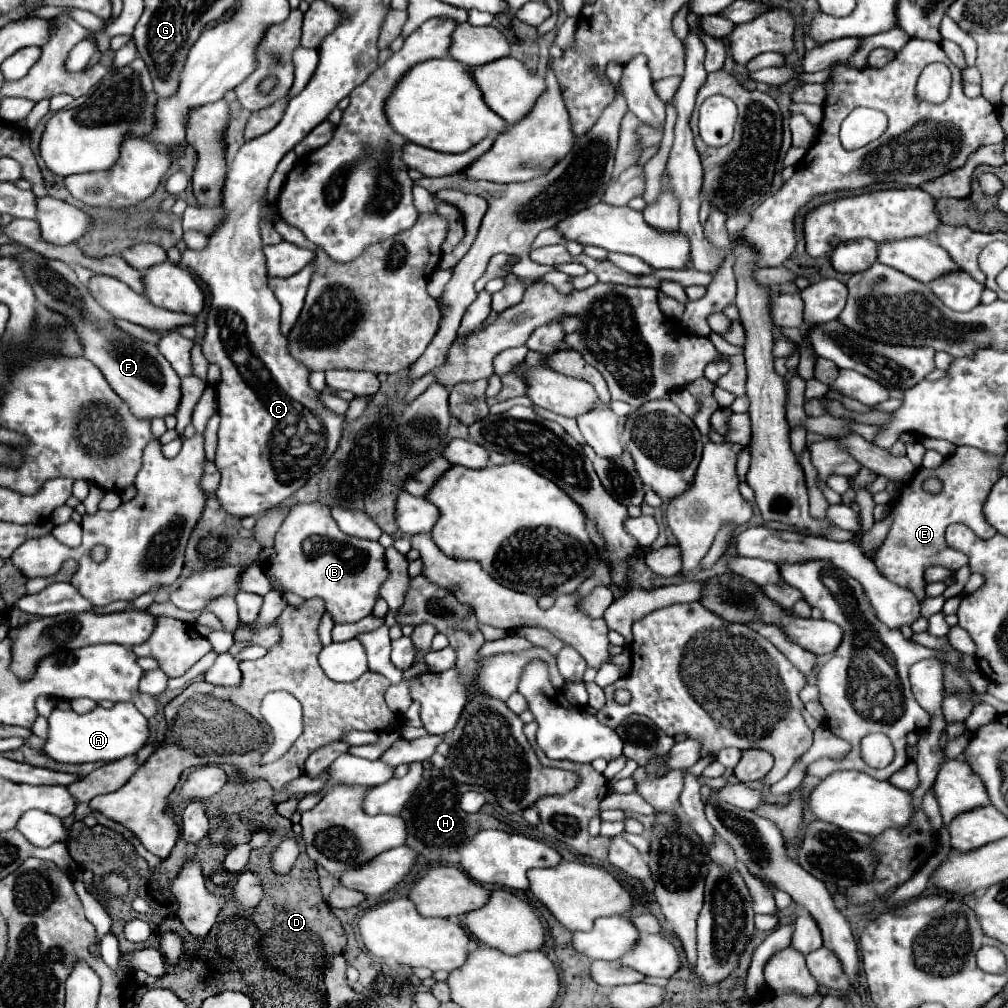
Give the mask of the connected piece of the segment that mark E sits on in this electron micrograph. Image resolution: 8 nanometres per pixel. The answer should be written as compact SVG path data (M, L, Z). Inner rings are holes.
M957 447L957 451L949 457L943 459L943 463L935 469L917 469L913 479L901 487L901 493L897 495L895 501L895 511L893 511L893 523L889 529L889 535L885 543L877 549L875 553L875 565L877 571L893 581L895 585L907 587L915 593L919 601L923 601L925 595L925 569L939 565L947 569L961 569L967 565L967 555L959 553L955 549L949 549L945 543L945 529L951 523L963 523L975 531L977 537L981 539L991 539L997 531L991 529L991 525L983 519L981 507L991 491L991 487L999 481L1003 475L1001 471L1003 465L1003 455L987 455L981 449L975 447ZM927 477L939 477L943 483L947 483L947 493L931 495L921 489L921 483Z

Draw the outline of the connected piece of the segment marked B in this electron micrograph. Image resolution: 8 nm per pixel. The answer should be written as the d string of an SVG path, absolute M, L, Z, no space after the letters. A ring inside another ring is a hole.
M297 503L275 535L275 557L267 563L265 575L269 581L277 581L283 591L291 591L303 599L325 599L335 623L355 623L373 613L379 587L387 579L383 553L385 549L379 541L341 533L327 505Z

